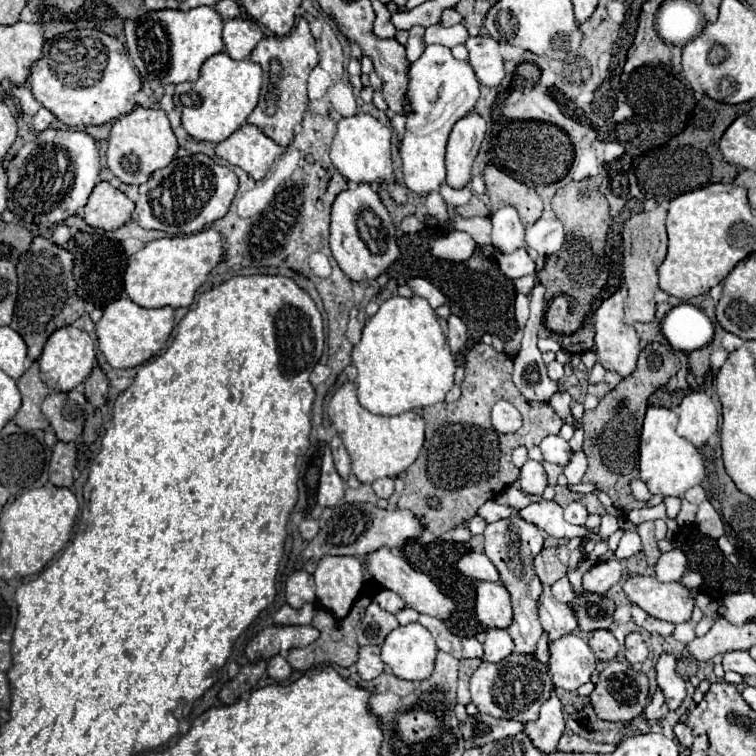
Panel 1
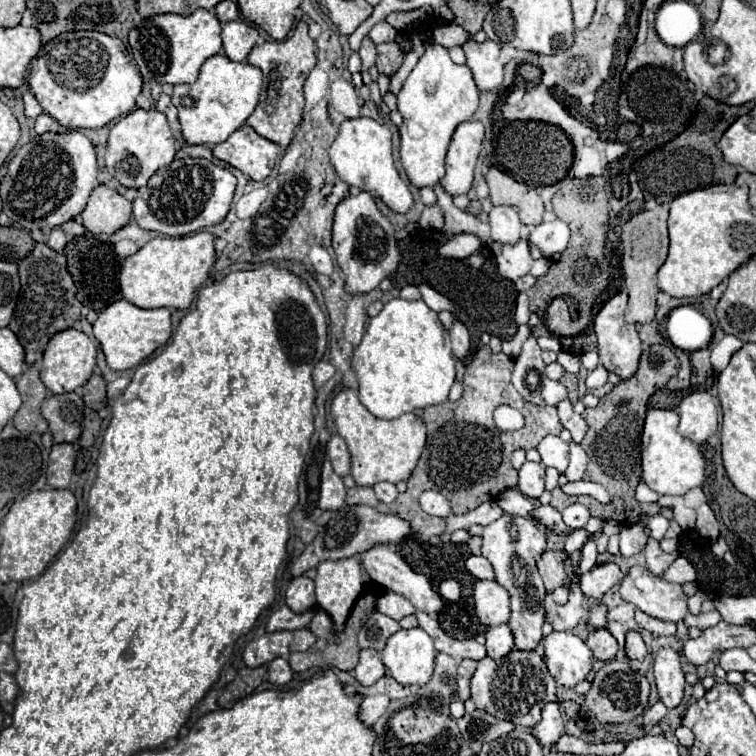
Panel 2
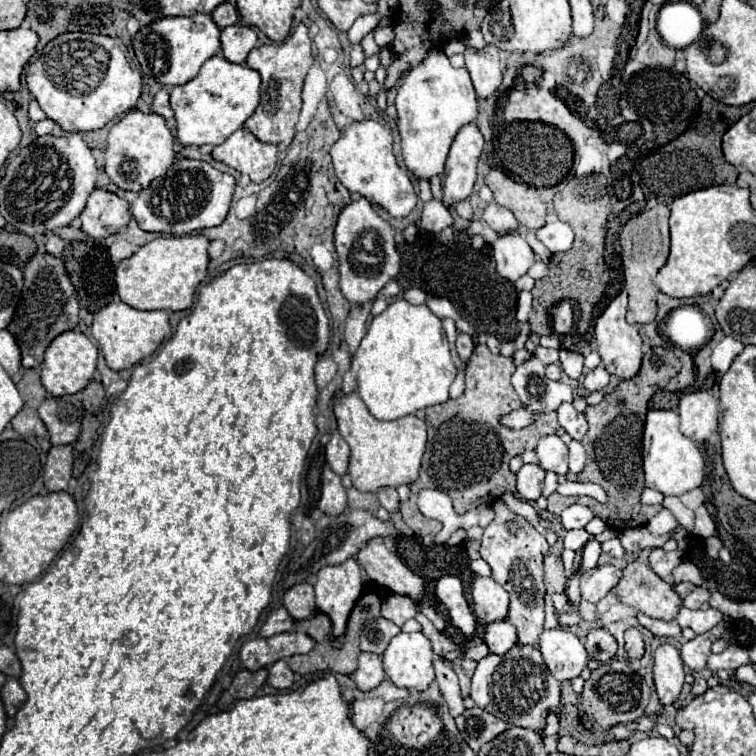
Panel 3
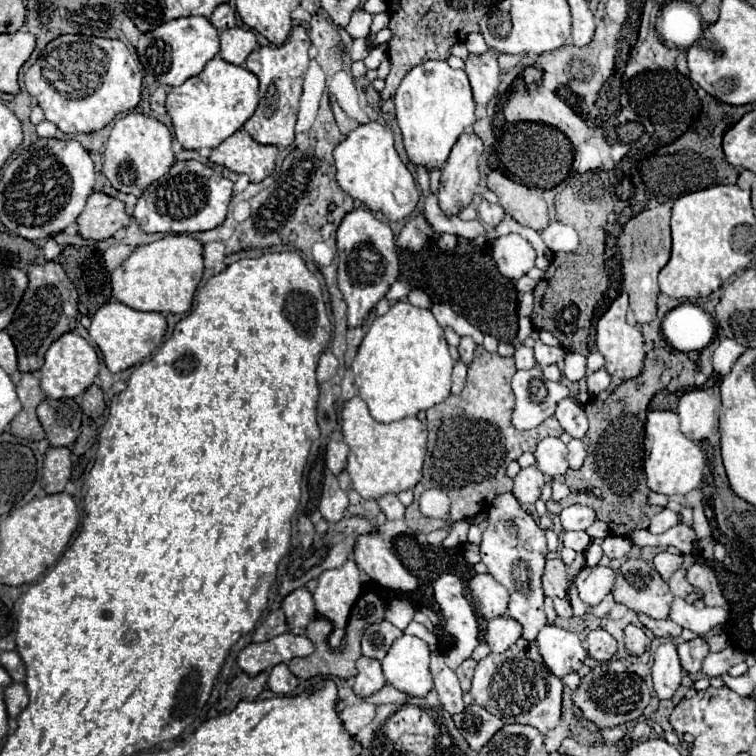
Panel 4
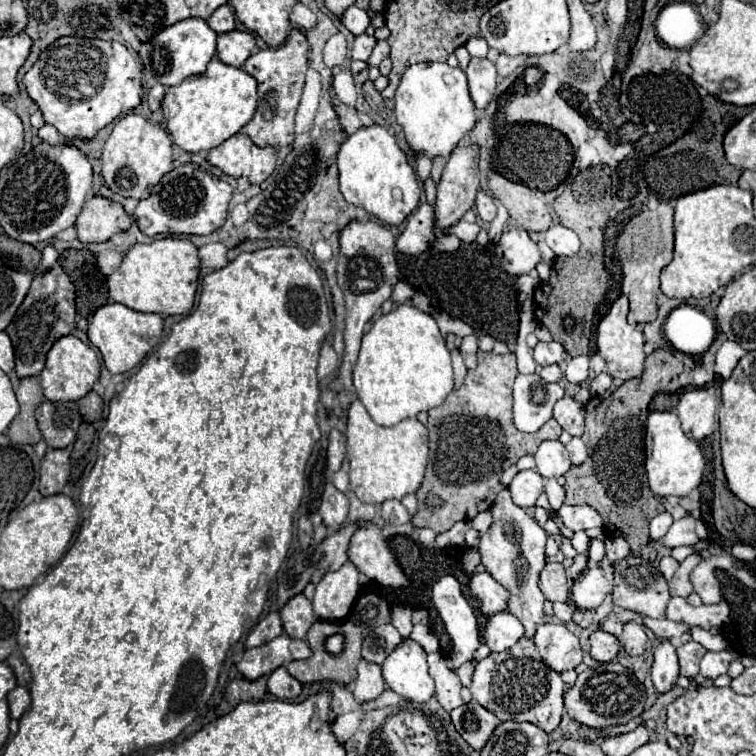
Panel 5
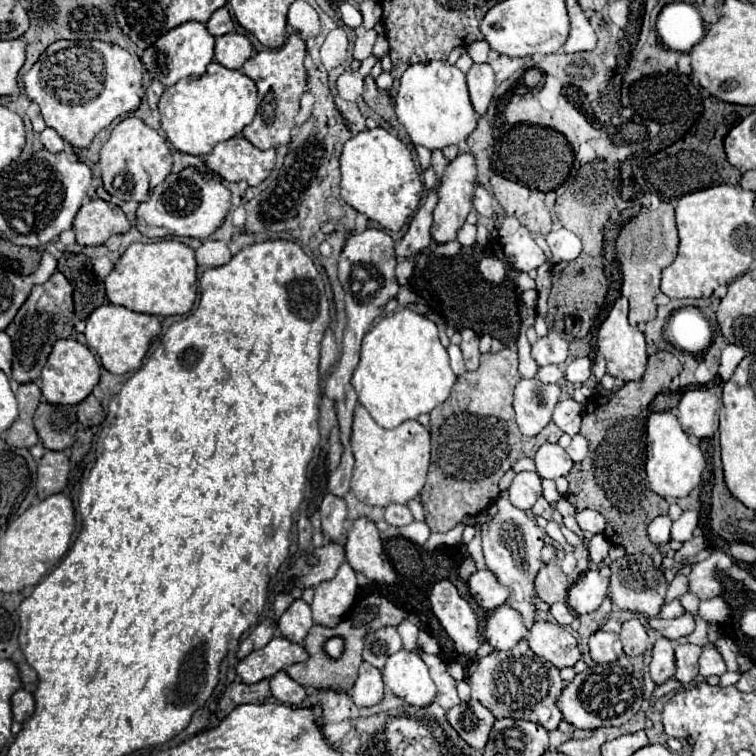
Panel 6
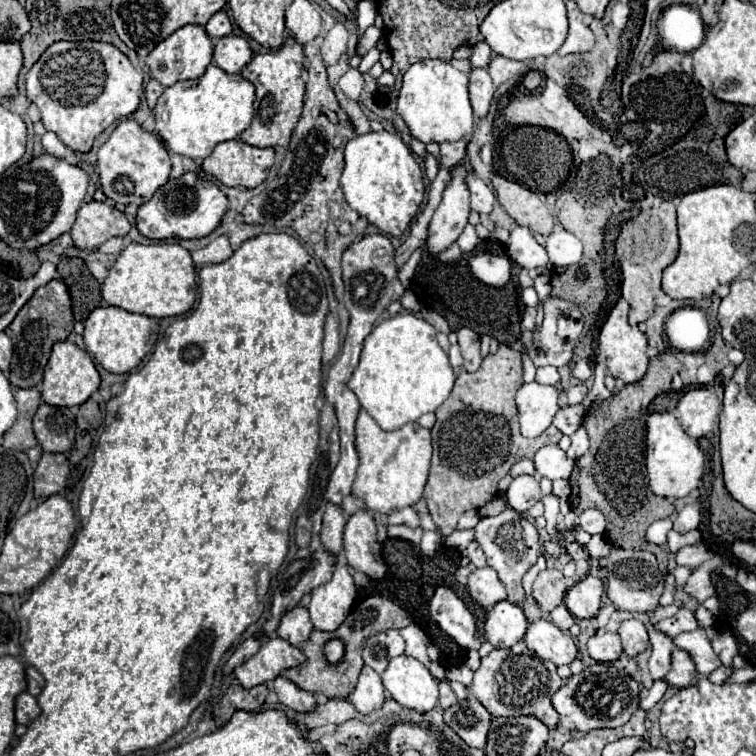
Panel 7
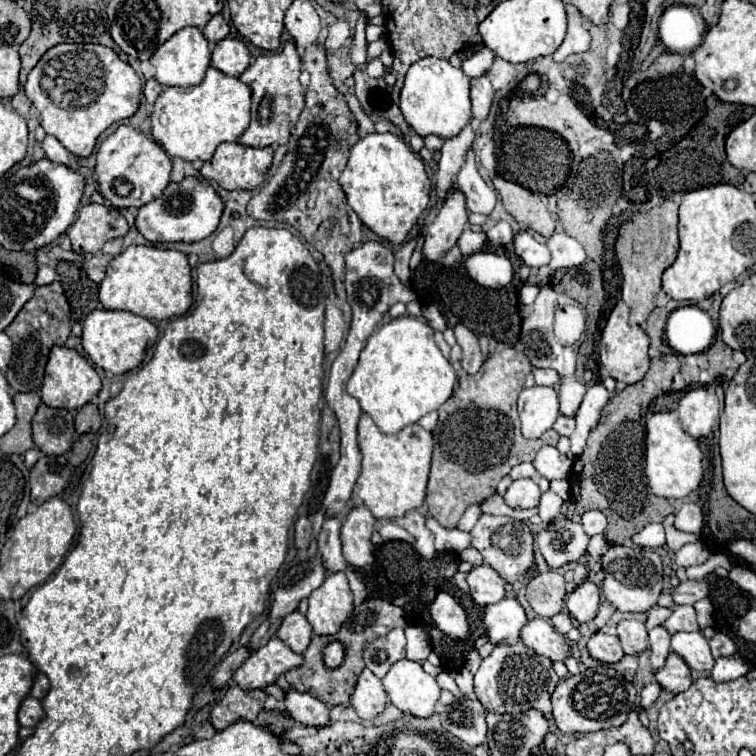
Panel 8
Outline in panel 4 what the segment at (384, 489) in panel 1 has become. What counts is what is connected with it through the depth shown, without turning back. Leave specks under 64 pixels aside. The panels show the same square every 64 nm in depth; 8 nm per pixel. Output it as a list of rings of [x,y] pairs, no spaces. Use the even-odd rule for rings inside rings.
[[[384,494],[384,496],[380,496],[380,498],[378,498],[378,504],[380,504],[380,508],[384,510],[384,514],[386,514],[388,520],[404,518],[404,510],[406,510],[406,508],[402,506],[402,502],[398,500],[396,494]]]

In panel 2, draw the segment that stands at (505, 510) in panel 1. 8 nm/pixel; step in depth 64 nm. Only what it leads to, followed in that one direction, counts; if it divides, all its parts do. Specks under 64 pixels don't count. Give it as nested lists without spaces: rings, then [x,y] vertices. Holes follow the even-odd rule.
[[[484,502],[482,506],[478,506],[476,510],[472,510],[470,514],[464,514],[464,516],[448,516],[448,528],[446,532],[452,534],[454,530],[458,528],[468,528],[472,524],[482,524],[482,526],[488,526],[490,522],[498,520],[500,516],[504,514],[504,510],[496,504],[496,502]]]

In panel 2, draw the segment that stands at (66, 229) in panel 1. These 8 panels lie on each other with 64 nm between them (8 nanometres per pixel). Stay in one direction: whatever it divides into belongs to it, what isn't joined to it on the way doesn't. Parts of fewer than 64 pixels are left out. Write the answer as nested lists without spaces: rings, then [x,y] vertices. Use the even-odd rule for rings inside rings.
[[[60,228],[52,230],[52,234],[48,238],[48,246],[54,248],[54,250],[58,250],[58,252],[62,252],[64,246],[66,246],[66,234],[64,234],[64,230],[60,230]]]

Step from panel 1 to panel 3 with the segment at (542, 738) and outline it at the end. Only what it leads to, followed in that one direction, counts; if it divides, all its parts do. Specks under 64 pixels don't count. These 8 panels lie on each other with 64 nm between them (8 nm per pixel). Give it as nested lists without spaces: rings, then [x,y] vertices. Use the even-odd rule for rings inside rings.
[[[548,712],[548,716],[546,716],[546,724],[544,724],[544,728],[540,730],[540,736],[546,738],[546,736],[558,734],[558,732],[560,732],[560,718],[558,718],[554,712]]]

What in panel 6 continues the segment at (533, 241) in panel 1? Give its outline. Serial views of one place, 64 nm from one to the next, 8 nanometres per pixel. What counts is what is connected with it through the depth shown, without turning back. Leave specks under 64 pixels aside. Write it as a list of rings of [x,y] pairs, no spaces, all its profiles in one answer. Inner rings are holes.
[[[554,226],[548,234],[546,234],[546,242],[552,250],[552,264],[558,264],[562,260],[574,260],[580,250],[582,250],[582,244],[580,244],[580,238],[566,230],[564,226]]]

